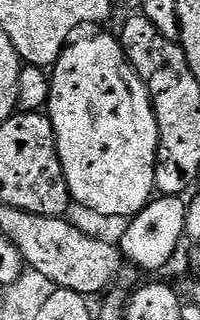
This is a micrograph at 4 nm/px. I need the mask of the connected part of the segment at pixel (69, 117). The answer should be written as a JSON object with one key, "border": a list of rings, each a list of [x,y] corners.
{"border":[[[93,34],[90,38],[80,38],[78,37],[72,44],[66,46],[65,51],[59,56],[59,60],[51,67],[50,74],[53,75],[49,78],[49,110],[47,109],[47,116],[51,120],[53,131],[57,137],[57,155],[61,161],[61,167],[69,185],[69,193],[74,203],[85,205],[87,208],[94,209],[95,212],[102,213],[105,216],[119,216],[132,219],[151,201],[155,194],[157,148],[161,145],[161,141],[159,140],[159,128],[155,120],[153,105],[149,99],[147,88],[140,80],[133,80],[133,83],[129,86],[128,80],[125,79],[132,79],[134,77],[133,65],[125,59],[125,50],[114,35],[113,38],[109,34]]]}

